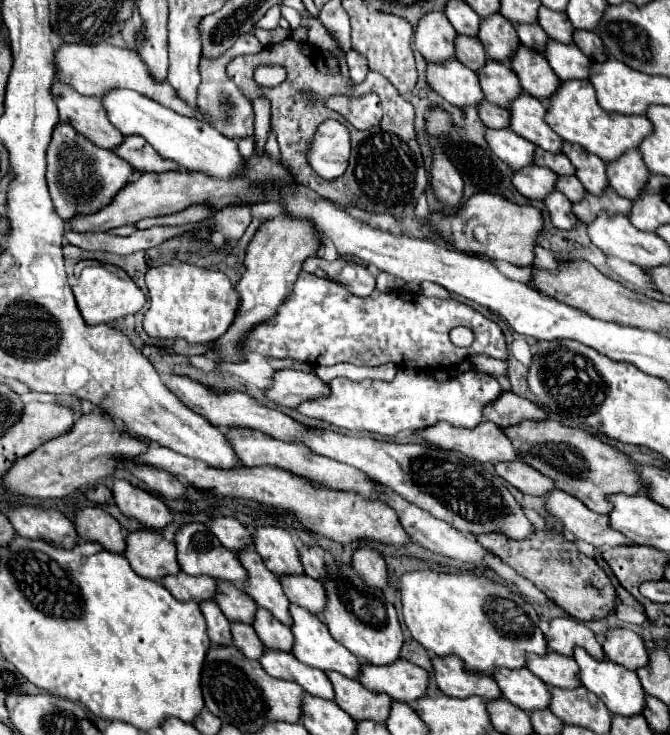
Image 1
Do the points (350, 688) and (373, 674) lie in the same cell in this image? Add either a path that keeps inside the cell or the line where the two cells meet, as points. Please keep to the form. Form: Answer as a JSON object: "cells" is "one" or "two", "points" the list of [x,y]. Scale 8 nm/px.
{"cells":"two","points":[[358,678],[358,681],[363,683],[370,691],[386,693],[393,700]]}

